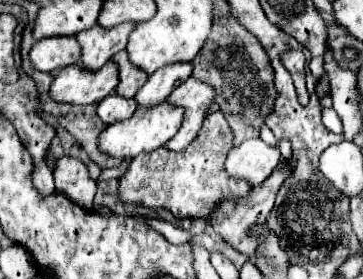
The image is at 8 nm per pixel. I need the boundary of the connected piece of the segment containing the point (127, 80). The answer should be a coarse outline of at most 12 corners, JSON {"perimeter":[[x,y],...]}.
{"perimeter":[[126,51],[112,59],[118,65],[116,93],[130,99],[148,75],[136,69]]}

